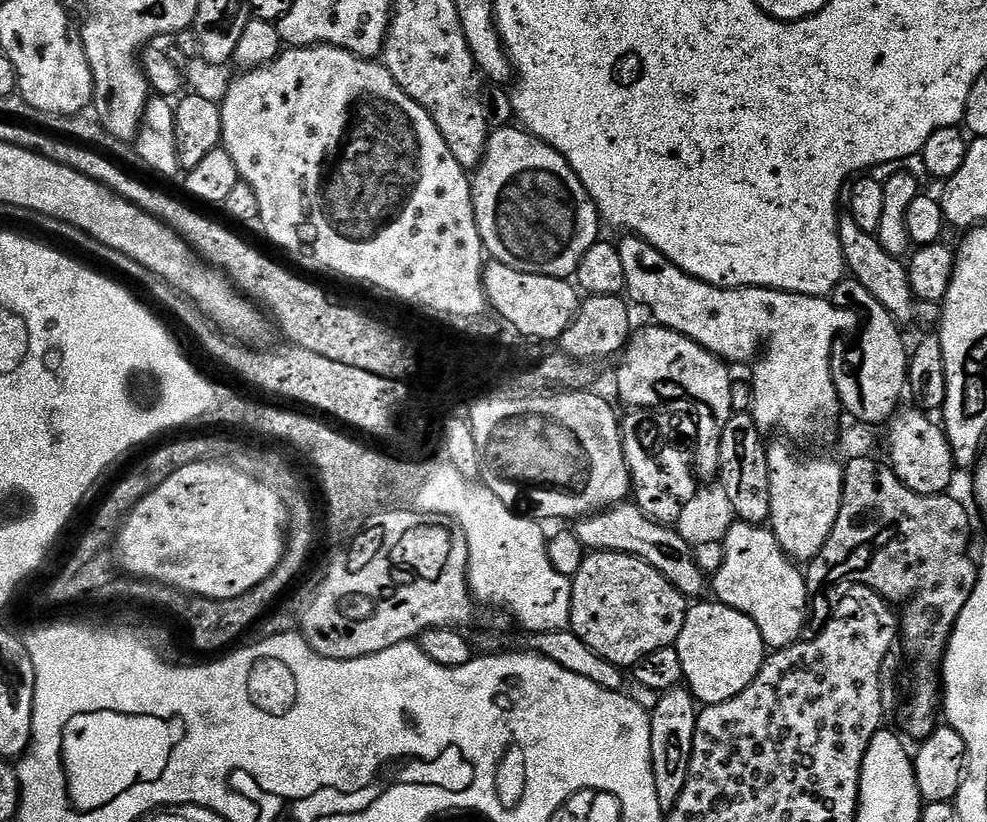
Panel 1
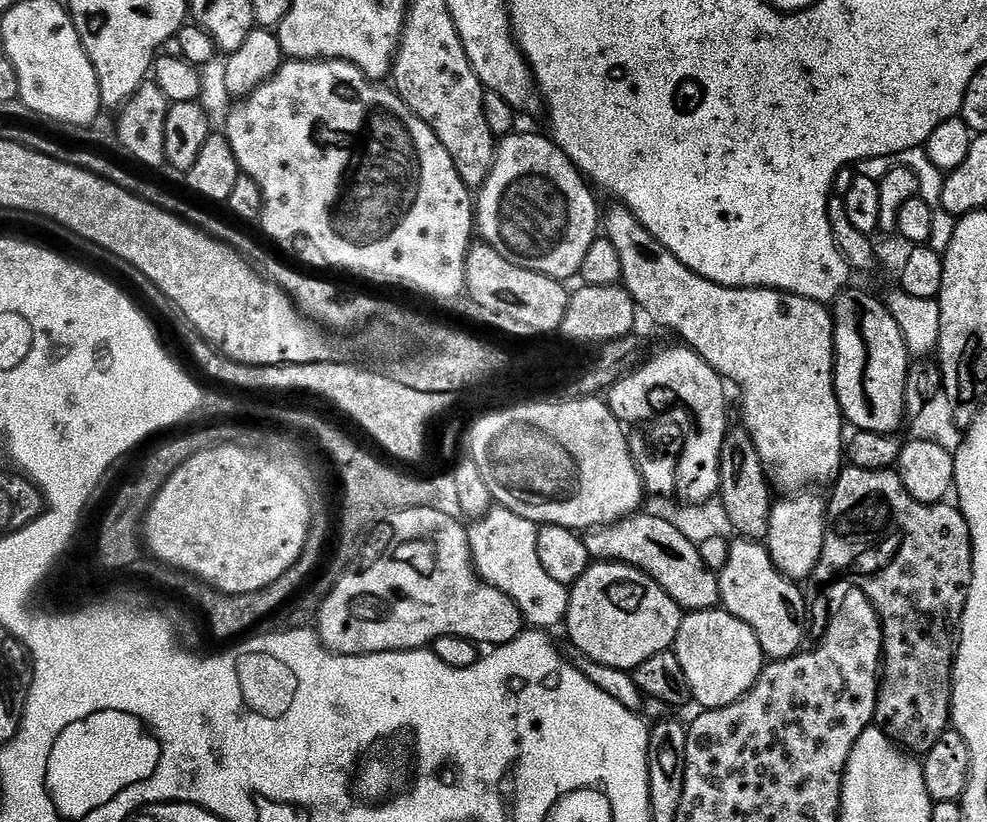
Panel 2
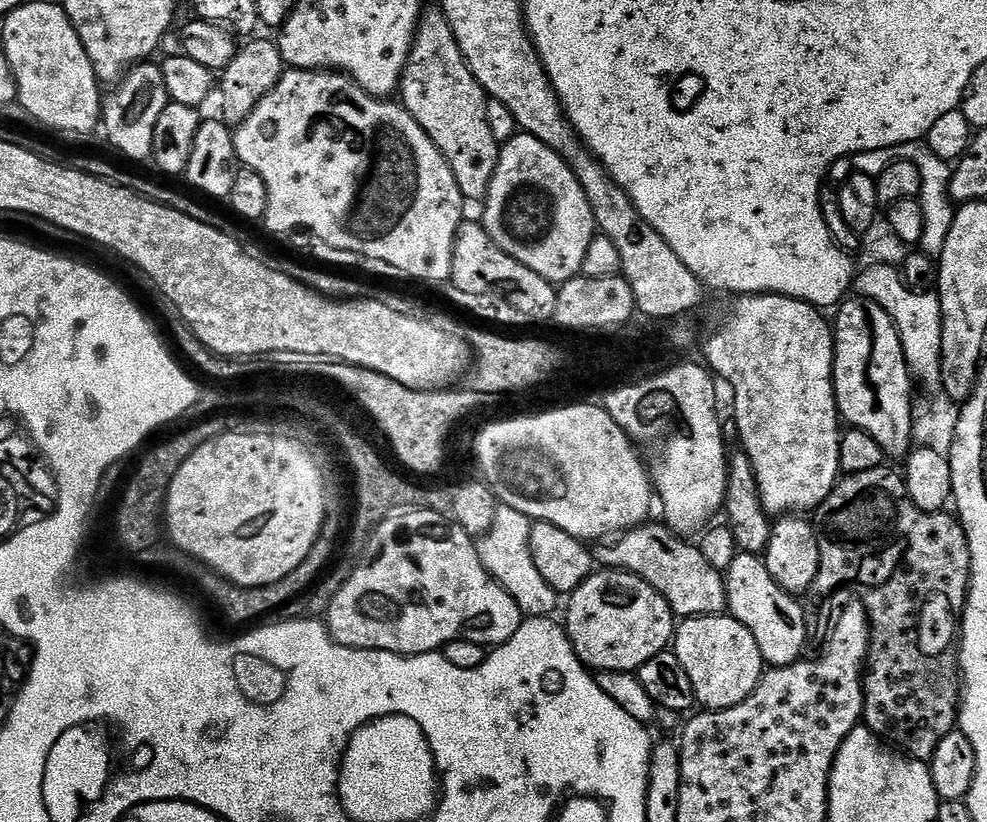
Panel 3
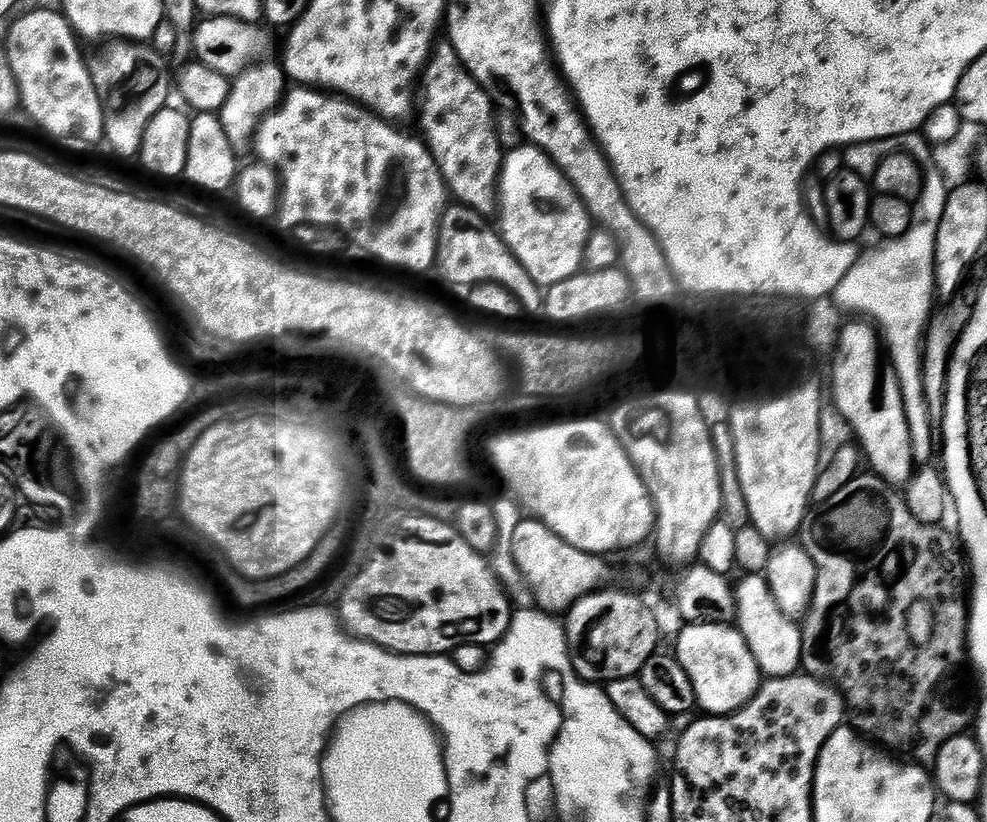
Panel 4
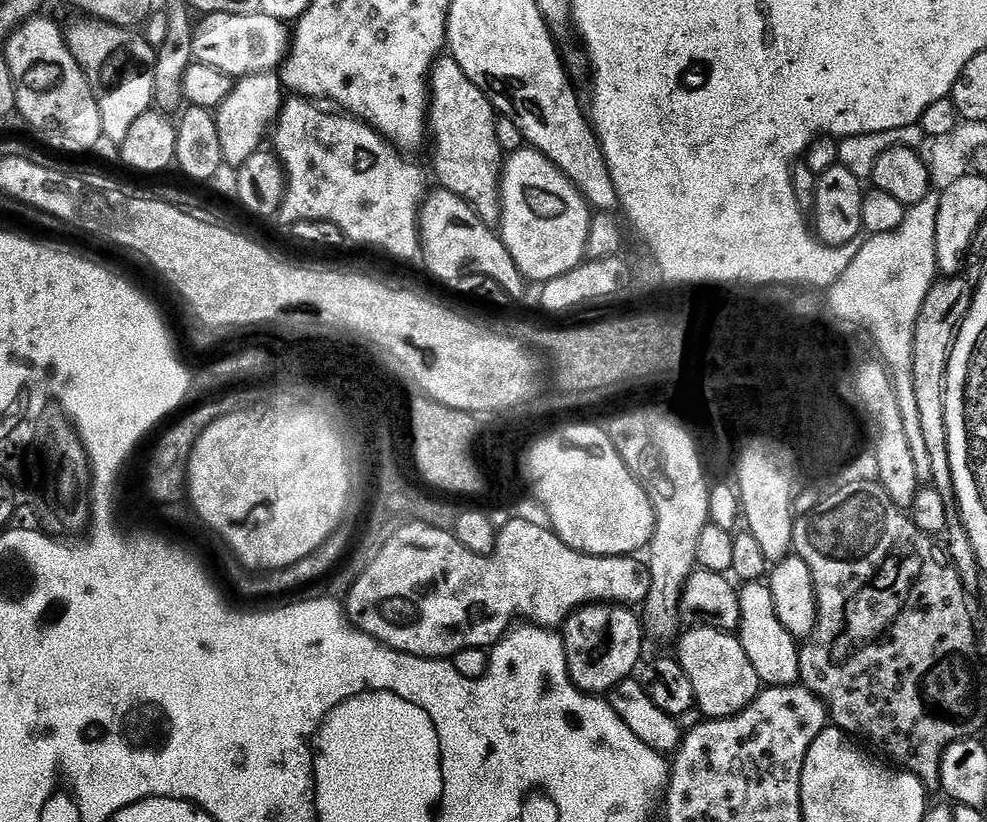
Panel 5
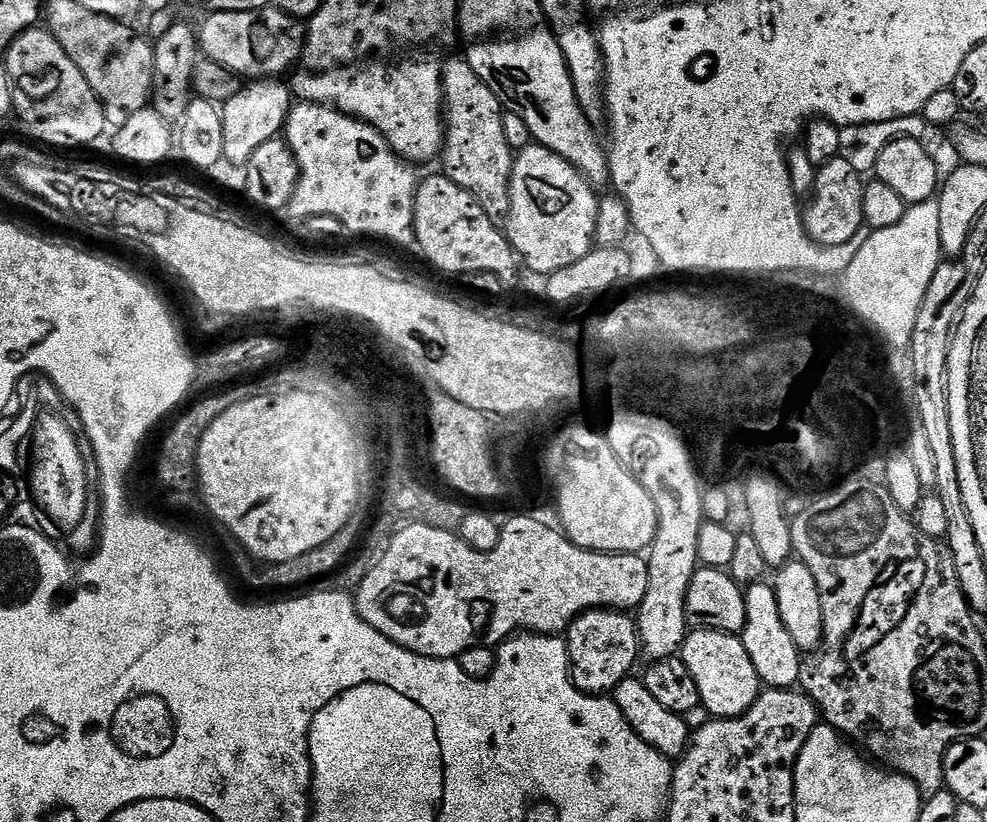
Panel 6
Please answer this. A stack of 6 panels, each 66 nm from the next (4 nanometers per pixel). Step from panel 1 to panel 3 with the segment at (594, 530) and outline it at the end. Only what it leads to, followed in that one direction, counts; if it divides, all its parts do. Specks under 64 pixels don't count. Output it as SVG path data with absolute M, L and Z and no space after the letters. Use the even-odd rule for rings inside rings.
M645 522L638 528L629 528L611 542L600 542L594 548L594 560L601 569L633 572L640 576L672 607L680 618L719 616L728 612L725 577L707 561L695 543L679 540L667 523Z

